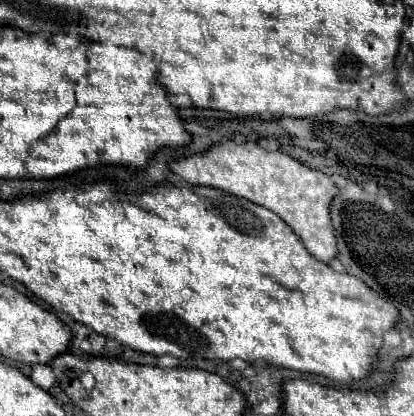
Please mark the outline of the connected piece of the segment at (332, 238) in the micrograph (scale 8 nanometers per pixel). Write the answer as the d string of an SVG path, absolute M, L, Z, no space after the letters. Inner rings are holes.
M222 141L206 153L198 153L192 157L184 157L180 161L172 161L170 169L174 175L182 177L184 181L188 181L192 185L206 185L206 187L214 187L220 191L228 191L236 197L244 197L256 205L264 205L266 209L274 211L296 231L296 235L302 237L304 245L316 259L334 261L338 257L336 235L334 235L334 227L332 227L332 219L330 219L330 205L332 205L332 199L338 195L338 187L322 171L308 169L300 161L284 155L282 151L268 151L256 143L234 143L234 141Z

